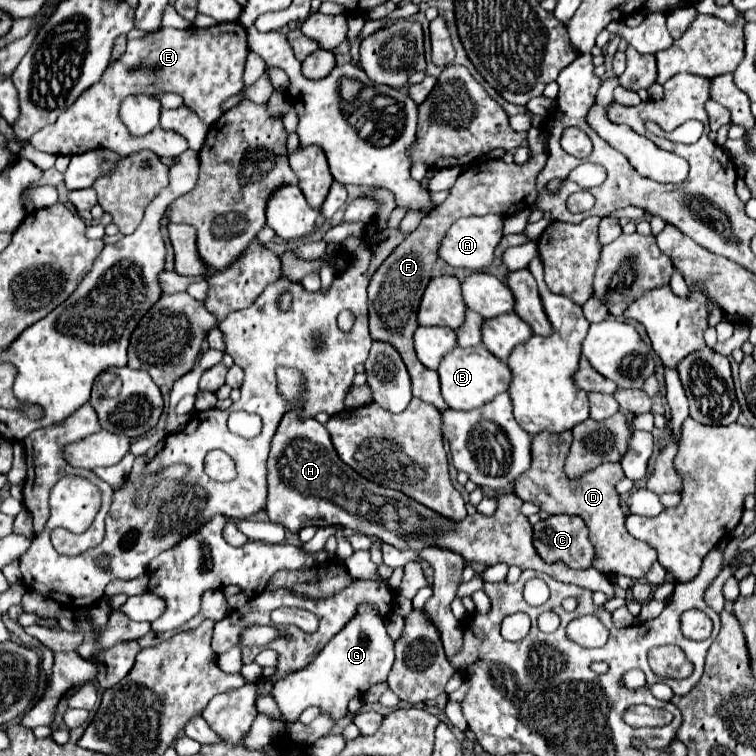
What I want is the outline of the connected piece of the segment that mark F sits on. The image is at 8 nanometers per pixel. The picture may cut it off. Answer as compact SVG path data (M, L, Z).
M531 127L529 129L529 149L531 159L527 165L515 165L495 159L483 159L469 169L465 169L457 183L451 187L449 197L445 203L433 211L433 215L423 217L419 227L409 233L401 245L395 247L395 251L381 263L381 267L373 273L369 283L369 331L373 341L383 341L393 345L403 363L407 365L407 371L411 375L413 383L413 395L435 405L437 409L447 409L447 403L441 397L439 391L439 375L431 369L427 369L413 351L413 331L419 327L417 323L417 307L421 301L421 295L431 279L431 269L437 261L437 247L445 235L445 231L459 219L469 215L489 215L497 213L503 217L509 217L517 213L519 209L529 209L533 205L533 199L537 197L535 191L535 177L537 171L541 171L545 159L547 159L547 135L541 129Z

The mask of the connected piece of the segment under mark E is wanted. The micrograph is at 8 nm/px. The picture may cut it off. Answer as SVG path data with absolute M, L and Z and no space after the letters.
M221 23L209 29L191 27L183 31L163 29L145 39L129 41L127 51L109 63L103 77L91 85L89 91L83 91L53 125L37 131L37 135L31 139L31 145L53 155L79 155L105 147L119 155L151 149L159 157L175 157L177 145L173 141L169 143L169 139L151 139L151 135L133 137L127 131L117 115L121 99L137 93L149 93L155 97L157 91L173 91L181 95L185 105L211 126L221 115L221 103L245 87L243 73L247 51L247 31L241 27L241 23Z

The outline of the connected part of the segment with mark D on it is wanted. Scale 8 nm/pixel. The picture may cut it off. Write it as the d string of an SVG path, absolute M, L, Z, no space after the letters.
M571 431L563 433L539 433L531 443L531 467L515 479L515 493L523 501L535 503L549 515L567 513L585 519L589 529L589 541L595 547L593 567L605 575L627 575L641 579L649 567L657 561L657 551L639 539L633 539L625 529L625 511L621 507L615 483L623 479L619 463L601 463L599 467L583 473L577 481L569 479L563 471L565 457L571 445Z

